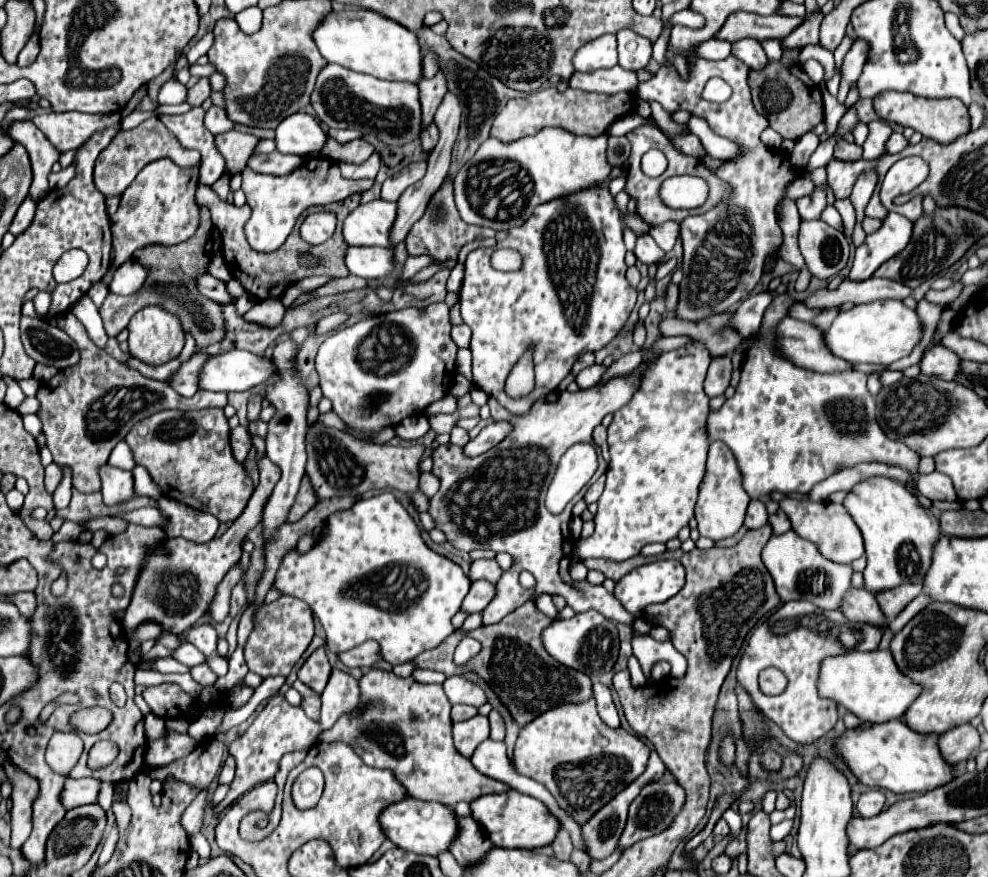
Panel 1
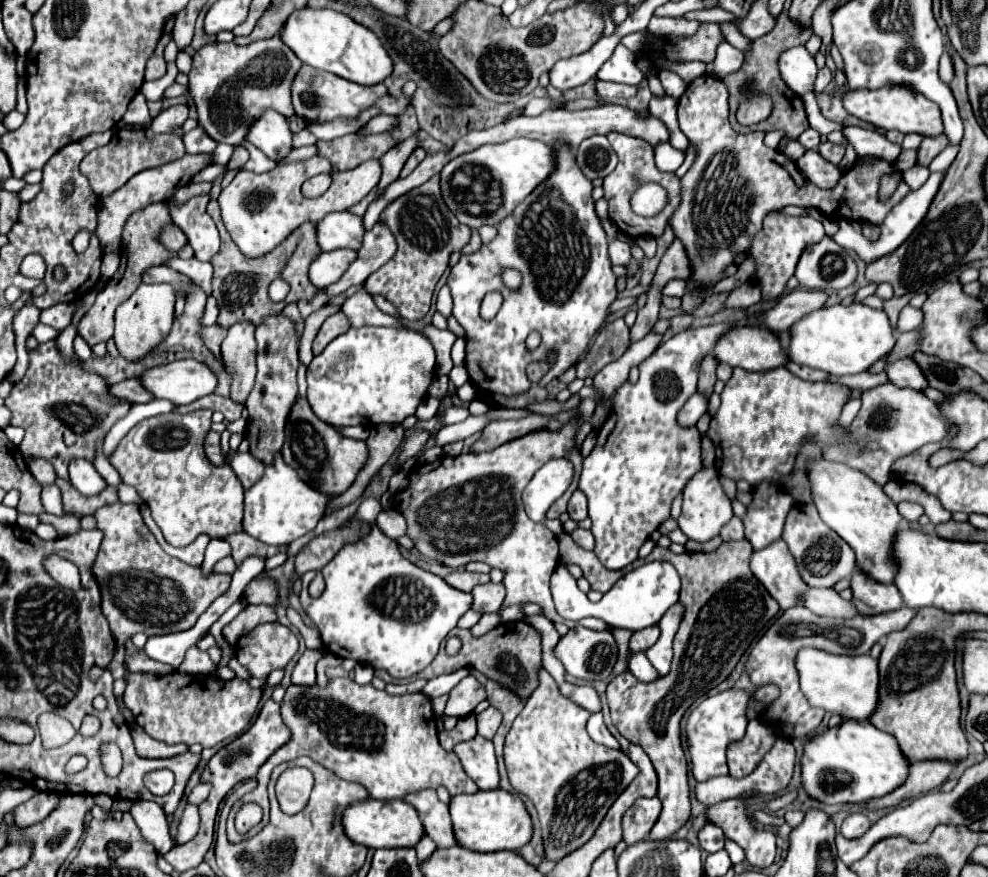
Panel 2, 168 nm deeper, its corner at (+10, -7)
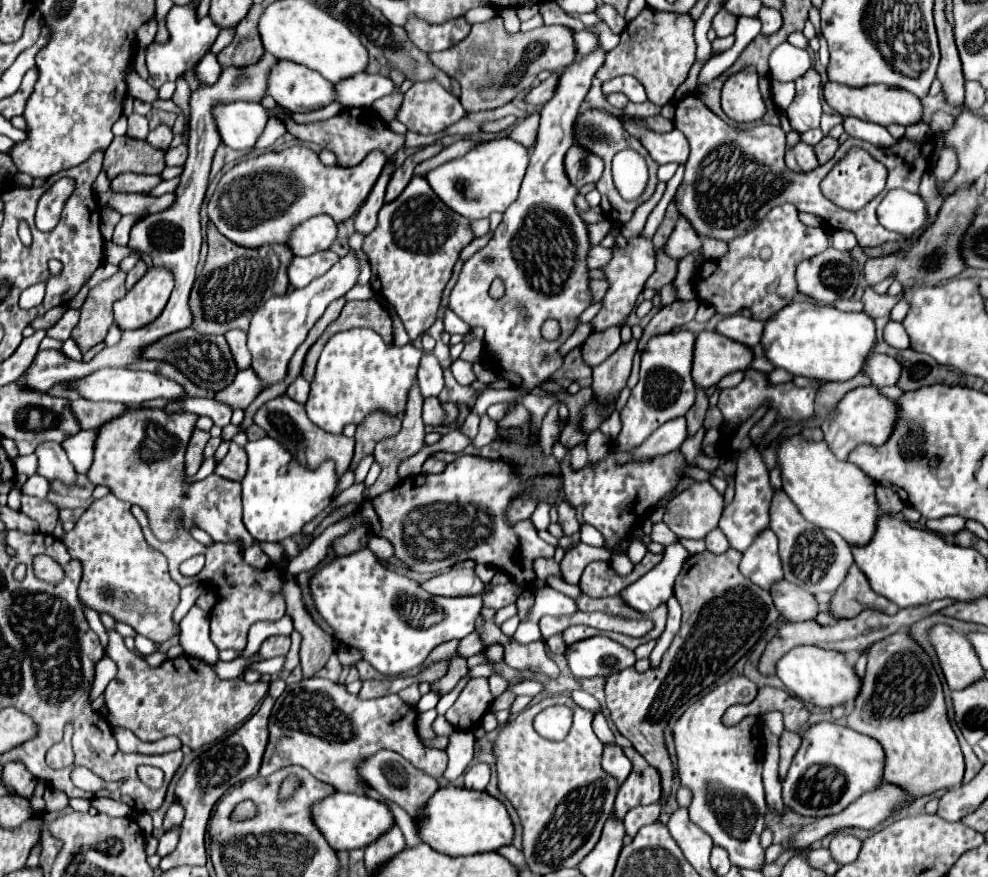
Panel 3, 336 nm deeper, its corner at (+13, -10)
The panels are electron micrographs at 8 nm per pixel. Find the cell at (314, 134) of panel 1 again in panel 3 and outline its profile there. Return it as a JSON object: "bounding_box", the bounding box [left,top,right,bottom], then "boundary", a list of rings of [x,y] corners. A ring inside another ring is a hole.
{"bounding_box":[216,102,270,152],"boundary":[[[232,102],[228,106],[216,106],[216,124],[220,130],[222,142],[234,150],[244,150],[244,152],[254,150],[256,140],[260,138],[260,134],[268,124],[268,118],[270,118],[268,114],[270,110],[256,102]]]}

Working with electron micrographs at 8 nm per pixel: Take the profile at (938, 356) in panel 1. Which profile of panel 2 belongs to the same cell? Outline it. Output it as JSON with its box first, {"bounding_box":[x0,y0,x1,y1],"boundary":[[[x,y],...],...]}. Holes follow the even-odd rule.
{"bounding_box":[885,357,927,391],"boundary":[[[909,357],[889,363],[885,373],[887,373],[889,383],[893,383],[897,387],[911,387],[911,389],[917,389],[917,391],[927,387],[927,379],[923,377],[917,363],[913,359],[909,359]]]}

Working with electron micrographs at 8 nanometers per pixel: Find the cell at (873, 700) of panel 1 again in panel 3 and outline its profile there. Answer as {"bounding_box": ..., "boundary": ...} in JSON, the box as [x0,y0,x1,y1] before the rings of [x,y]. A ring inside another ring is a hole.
{"bounding_box":[776,646,862,708],"boundary":[[[796,646],[776,664],[776,674],[784,686],[798,696],[802,702],[810,702],[820,708],[834,708],[840,704],[854,704],[862,690],[862,678],[856,674],[854,666],[848,664],[846,656],[832,650],[822,650],[820,646]]]}

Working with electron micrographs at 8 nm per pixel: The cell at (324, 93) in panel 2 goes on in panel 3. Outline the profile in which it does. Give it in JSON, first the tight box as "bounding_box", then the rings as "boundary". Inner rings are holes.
{"bounding_box":[268,60,336,112],"boundary":[[[280,60],[272,68],[268,94],[292,112],[320,110],[336,100],[336,88],[308,66]]]}

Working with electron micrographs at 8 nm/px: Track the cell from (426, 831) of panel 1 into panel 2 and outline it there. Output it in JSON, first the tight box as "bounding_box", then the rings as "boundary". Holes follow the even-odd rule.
{"bounding_box":[341,799,423,849],"boundary":[[[361,799],[351,805],[341,815],[341,825],[345,835],[363,847],[373,847],[373,849],[387,849],[387,847],[413,847],[421,835],[423,835],[423,825],[417,817],[417,811],[401,801],[401,799]]]}

